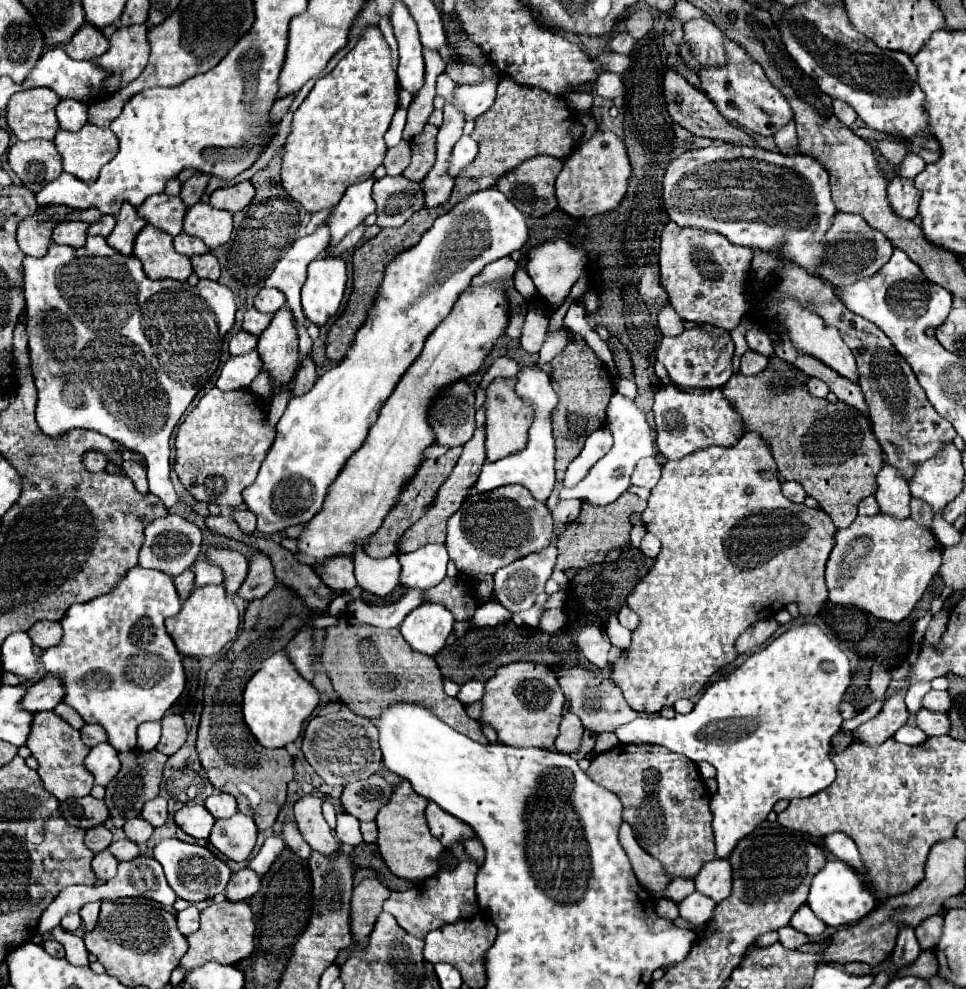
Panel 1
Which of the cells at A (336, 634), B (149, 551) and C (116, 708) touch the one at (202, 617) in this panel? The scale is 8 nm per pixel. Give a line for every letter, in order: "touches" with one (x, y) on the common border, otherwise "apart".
A: apart
B: apart
C: touches (168, 632)

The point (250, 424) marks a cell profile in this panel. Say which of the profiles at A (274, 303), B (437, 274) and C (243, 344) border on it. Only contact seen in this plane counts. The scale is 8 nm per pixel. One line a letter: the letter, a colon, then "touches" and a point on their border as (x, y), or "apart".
A: apart
B: touches (260, 466)
C: apart

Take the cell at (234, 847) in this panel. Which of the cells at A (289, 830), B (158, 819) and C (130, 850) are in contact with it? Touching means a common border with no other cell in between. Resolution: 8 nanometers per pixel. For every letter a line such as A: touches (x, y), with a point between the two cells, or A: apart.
A: apart
B: apart
C: apart

